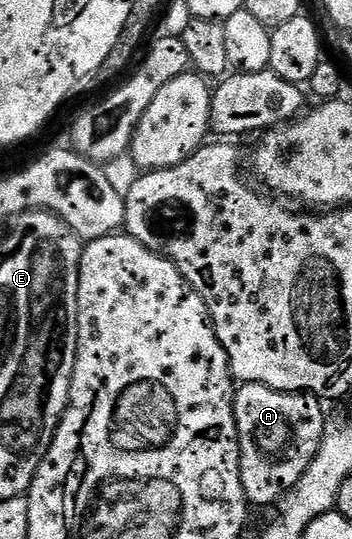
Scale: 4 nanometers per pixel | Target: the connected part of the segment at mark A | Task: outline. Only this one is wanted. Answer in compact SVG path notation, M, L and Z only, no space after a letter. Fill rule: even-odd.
M258 383L236 388L233 408L241 446L241 480L254 508L280 500L307 473L325 436L327 414L321 406L322 400L312 393L276 391Z

